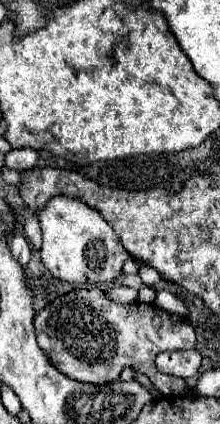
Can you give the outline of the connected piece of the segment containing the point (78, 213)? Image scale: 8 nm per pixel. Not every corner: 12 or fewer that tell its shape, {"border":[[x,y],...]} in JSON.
{"border":[[80,200],[38,214],[42,264],[68,284],[102,286],[128,258]]}

